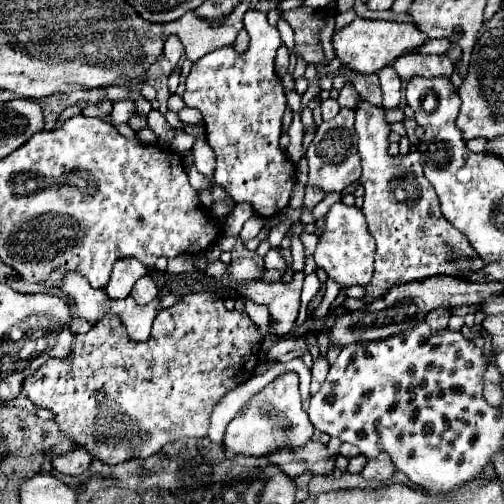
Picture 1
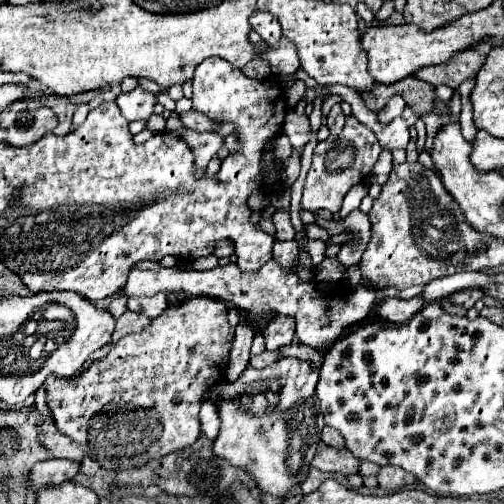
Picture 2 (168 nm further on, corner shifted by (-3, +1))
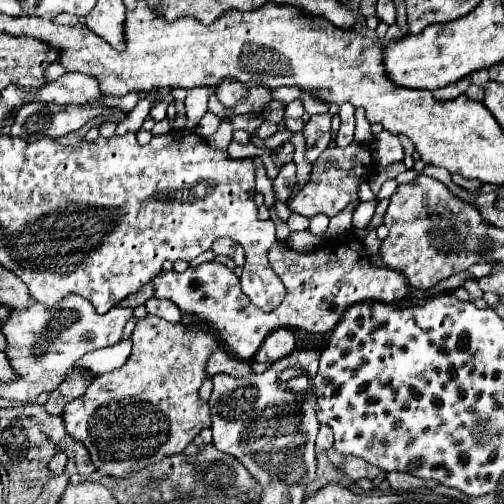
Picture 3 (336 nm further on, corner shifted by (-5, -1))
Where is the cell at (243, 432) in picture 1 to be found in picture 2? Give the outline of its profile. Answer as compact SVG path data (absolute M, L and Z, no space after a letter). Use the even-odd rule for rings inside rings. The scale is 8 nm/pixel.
M283 357L279 363L265 369L247 367L235 383L217 385L213 393L221 393L223 399L219 403L221 429L213 445L215 455L235 467L245 467L255 477L255 483L263 493L285 497L293 485L305 481L309 463L321 441L323 417L319 413L319 405L309 403L315 393L317 379L319 375L309 363ZM269 381L277 381L279 389L265 393L267 407L259 413L259 409L253 407L253 399L257 395L255 387L257 383Z

